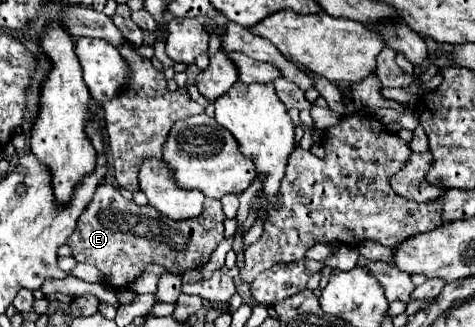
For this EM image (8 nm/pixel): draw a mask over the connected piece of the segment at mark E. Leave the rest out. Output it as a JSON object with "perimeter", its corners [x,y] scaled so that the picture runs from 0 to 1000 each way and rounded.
{"perimeter":[[[215,560],[206,566],[185,639],[164,670],[164,688],[139,749],[152,755],[152,786],[160,798],[198,810],[227,878],[265,884],[299,841],[312,804],[333,804],[362,823],[371,841],[434,810],[472,725],[472,670],[463,615],[434,609],[429,651],[421,664],[362,676],[316,627],[295,633],[282,615],[261,609],[248,572]]]}

